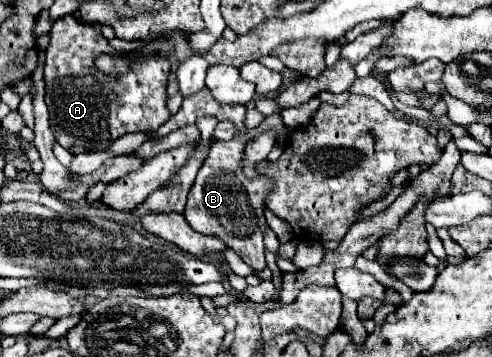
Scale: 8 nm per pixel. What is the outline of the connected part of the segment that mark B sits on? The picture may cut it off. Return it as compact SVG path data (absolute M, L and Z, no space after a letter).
M276 112L272 116L266 116L266 122L262 122L258 128L250 130L250 134L236 134L228 142L214 142L210 148L210 154L200 168L194 186L188 192L188 202L184 208L186 222L200 234L212 234L220 238L230 250L234 250L250 268L262 272L266 268L264 260L264 244L262 234L266 228L264 218L264 198L268 196L272 188L272 180L266 176L248 180L242 172L242 154L248 140L256 138L260 132L272 132L276 130L276 142L286 142L286 126L282 122L282 116Z

